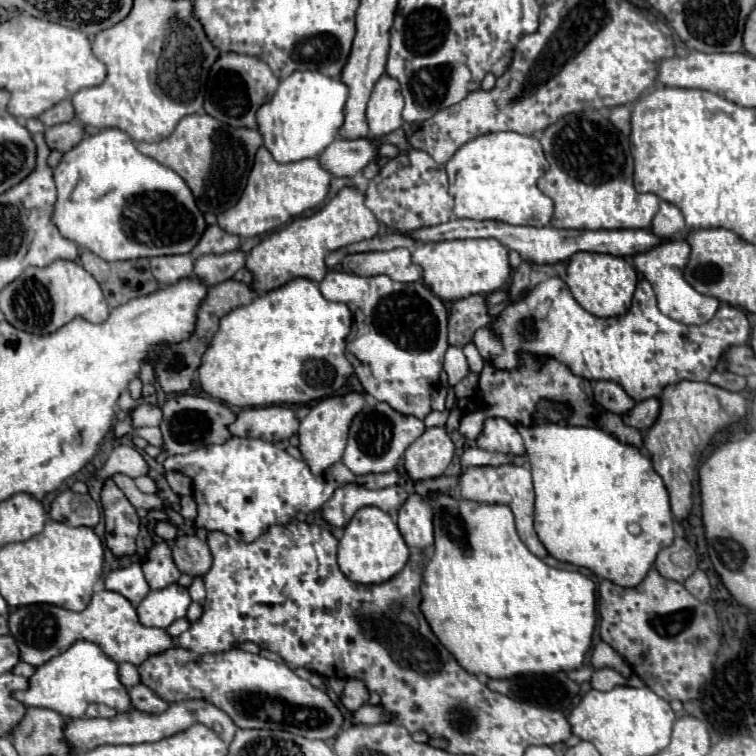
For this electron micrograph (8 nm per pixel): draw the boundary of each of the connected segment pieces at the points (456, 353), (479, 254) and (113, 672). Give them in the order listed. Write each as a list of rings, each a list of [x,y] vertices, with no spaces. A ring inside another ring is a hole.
[[[450,346],[450,348],[446,350],[446,356],[444,356],[444,370],[446,370],[446,374],[448,374],[448,384],[450,384],[450,386],[456,386],[464,376],[470,374],[466,356],[462,354],[462,348]]]
[[[496,238],[418,244],[412,250],[412,260],[424,268],[424,282],[440,300],[460,300],[470,294],[486,296],[504,288],[512,276],[508,248]]]
[[[86,640],[72,644],[64,654],[54,656],[52,660],[42,664],[30,678],[30,688],[16,692],[14,698],[20,700],[24,706],[56,710],[64,718],[82,718],[88,704],[94,702],[116,708],[118,712],[132,710],[128,688],[120,682],[118,662],[108,658],[98,644]]]

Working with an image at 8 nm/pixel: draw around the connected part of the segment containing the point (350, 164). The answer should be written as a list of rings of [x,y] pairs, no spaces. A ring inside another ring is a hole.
[[[336,138],[320,156],[322,166],[332,172],[334,176],[348,176],[352,178],[356,172],[364,170],[376,156],[380,148],[378,138]]]

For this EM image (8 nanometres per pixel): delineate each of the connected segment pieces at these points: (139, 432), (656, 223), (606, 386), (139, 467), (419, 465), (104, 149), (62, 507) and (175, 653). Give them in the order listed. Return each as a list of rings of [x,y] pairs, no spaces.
[[[136,428],[132,430],[134,436],[142,436],[144,440],[148,440],[148,444],[152,446],[162,446],[162,434],[160,428]]]
[[[662,200],[660,210],[652,220],[652,232],[660,238],[678,238],[688,232],[688,226],[684,222],[682,212],[674,204]]]
[[[598,380],[594,382],[594,398],[600,406],[604,406],[608,412],[614,414],[626,414],[634,408],[634,400],[620,388],[620,384],[610,380]]]
[[[116,446],[108,456],[104,468],[96,472],[96,478],[106,480],[112,478],[114,474],[126,474],[130,478],[138,478],[148,474],[148,464],[134,446]]]
[[[428,428],[404,454],[412,480],[430,480],[444,474],[454,456],[454,442],[446,428]]]
[[[120,128],[100,130],[66,152],[62,162],[54,168],[54,180],[58,188],[54,224],[58,226],[60,234],[108,262],[144,256],[188,254],[206,230],[204,214],[198,210],[186,182],[172,168],[138,152],[132,138]]]
[[[64,490],[52,502],[50,518],[56,522],[64,522],[68,526],[90,526],[90,528],[94,528],[100,520],[100,508],[92,500],[90,494],[76,494],[72,490]]]
[[[176,646],[150,656],[138,666],[138,670],[142,684],[152,688],[166,702],[194,698],[208,700],[228,712],[238,728],[286,730],[304,738],[328,740],[334,738],[344,724],[344,712],[324,690],[314,688],[282,662],[236,648],[220,654],[196,654]]]

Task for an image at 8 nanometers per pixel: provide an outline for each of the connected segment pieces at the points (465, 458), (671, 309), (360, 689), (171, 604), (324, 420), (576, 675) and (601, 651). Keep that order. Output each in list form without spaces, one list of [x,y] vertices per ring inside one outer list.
[[[478,446],[466,448],[466,452],[462,454],[462,470],[470,468],[470,466],[500,466],[500,464],[524,464],[524,456],[506,456],[506,454],[490,454]]]
[[[668,240],[662,242],[660,246],[652,248],[650,252],[636,254],[634,256],[634,266],[642,276],[652,284],[656,298],[658,298],[658,308],[666,316],[684,322],[684,324],[706,324],[718,310],[720,302],[712,296],[704,296],[696,292],[686,280],[684,280],[684,268],[688,264],[690,256],[690,244],[686,240]]]
[[[352,678],[352,700],[350,700],[350,696],[342,696],[342,704],[344,704],[346,710],[354,712],[354,710],[358,710],[362,704],[366,704],[368,698],[370,698],[370,694],[368,694],[366,684],[364,684],[362,680]]]
[[[172,584],[164,590],[150,590],[136,610],[144,626],[168,628],[174,620],[186,616],[190,604],[188,590],[180,584]]]
[[[348,392],[344,396],[324,398],[316,406],[312,406],[308,416],[300,422],[300,430],[298,430],[300,452],[306,460],[306,464],[312,468],[312,474],[322,474],[332,464],[342,460],[346,440],[348,440],[348,428],[350,428],[354,416],[364,408],[364,404],[366,404],[366,396],[360,392]]]
[[[582,666],[582,668],[578,668],[578,670],[572,670],[572,672],[568,672],[568,678],[570,680],[574,680],[574,682],[578,682],[578,684],[582,684],[582,682],[586,682],[586,680],[590,680],[592,678],[592,668],[588,668],[588,666]]]
[[[600,642],[594,650],[592,650],[592,658],[590,658],[594,670],[598,668],[604,668],[604,666],[610,666],[614,670],[618,670],[620,674],[624,676],[630,676],[630,666],[626,664],[626,660],[606,642]]]

